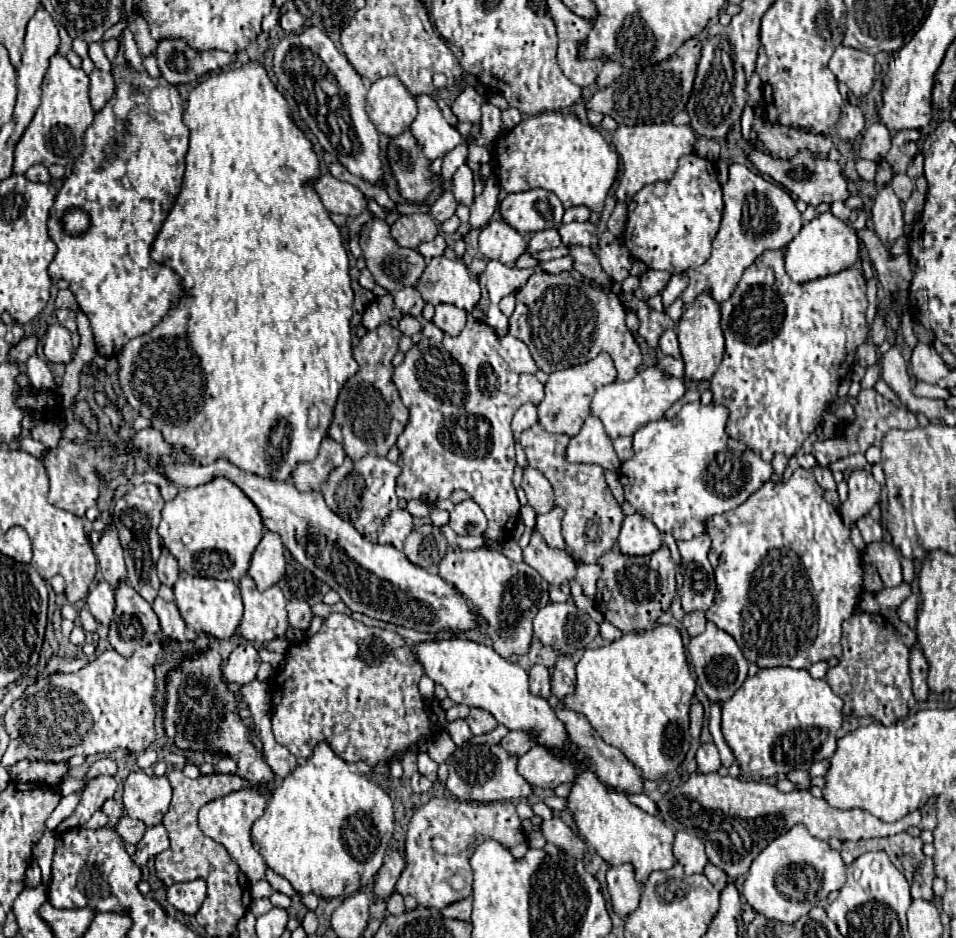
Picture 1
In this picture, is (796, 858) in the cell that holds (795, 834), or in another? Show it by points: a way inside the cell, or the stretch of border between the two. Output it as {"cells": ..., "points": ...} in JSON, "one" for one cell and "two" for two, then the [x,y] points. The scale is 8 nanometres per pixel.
{"cells":"one","points":[[796,846]]}

